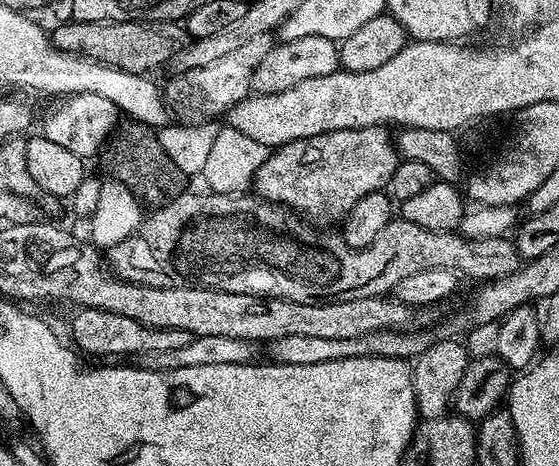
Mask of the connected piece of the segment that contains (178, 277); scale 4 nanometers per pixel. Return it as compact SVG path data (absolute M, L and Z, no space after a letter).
M204 192L205 194L183 193L171 202L160 206L159 209L152 209L147 215L148 218L143 223L136 225L121 244L113 244L106 247L105 262L112 274L117 278L122 278L124 282L136 282L142 286L152 286L153 288L209 288L210 290L220 290L221 292L233 292L234 294L252 294L258 298L280 298L281 300L291 300L297 304L329 304L330 302L340 302L341 300L361 300L362 298L378 298L387 296L394 291L396 284L405 280L405 276L414 276L417 272L425 272L425 268L453 268L459 271L464 279L479 278L480 283L490 282L492 278L509 276L517 272L521 265L521 259L514 241L510 237L501 238L464 238L458 232L429 232L429 228L420 228L418 224L409 224L403 217L399 216L392 220L365 248L355 250L343 239L342 233L331 230L318 230L315 226L310 226L306 217L300 216L293 210L288 210L285 206L280 206L277 202L266 202L261 197L252 196L250 193L242 194L216 194Z

